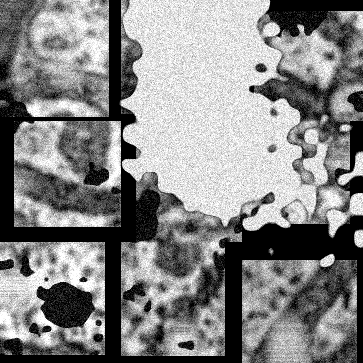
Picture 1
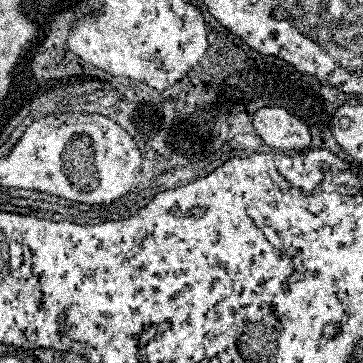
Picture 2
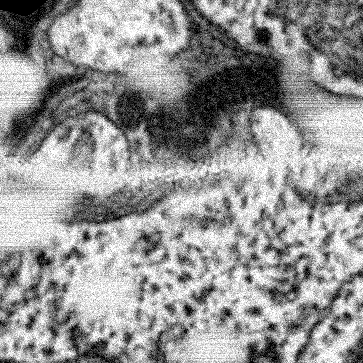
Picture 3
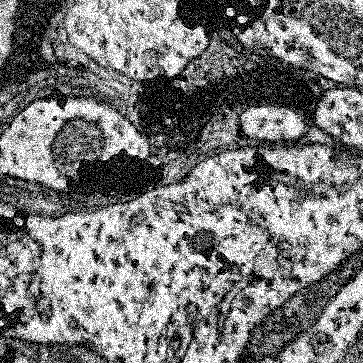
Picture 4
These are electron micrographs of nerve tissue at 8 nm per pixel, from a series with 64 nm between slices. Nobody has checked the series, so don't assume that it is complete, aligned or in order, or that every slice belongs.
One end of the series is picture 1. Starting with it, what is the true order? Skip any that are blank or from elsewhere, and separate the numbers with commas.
1, 4, 3, 2

